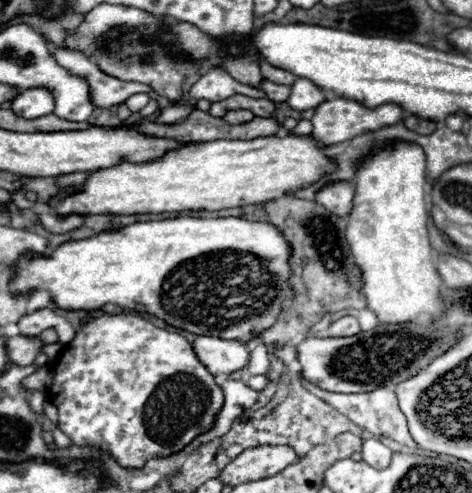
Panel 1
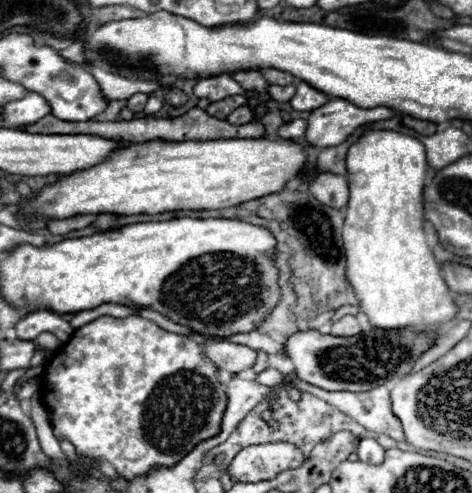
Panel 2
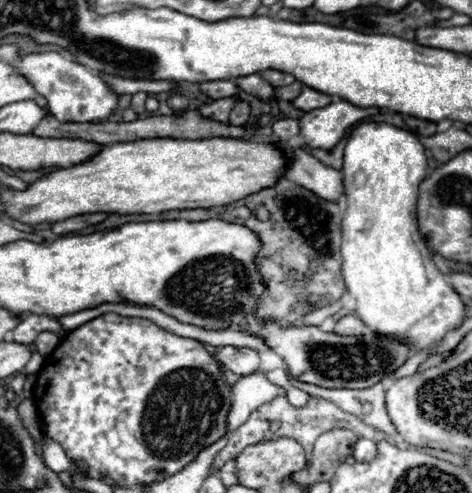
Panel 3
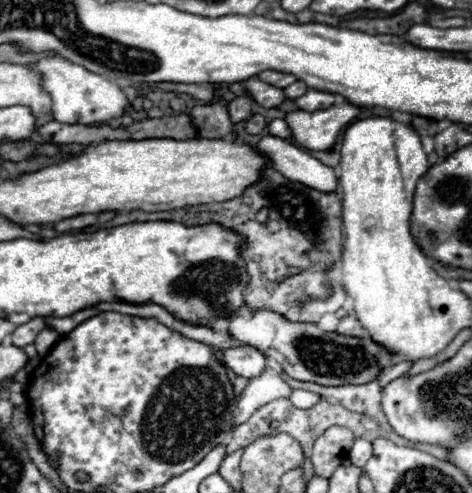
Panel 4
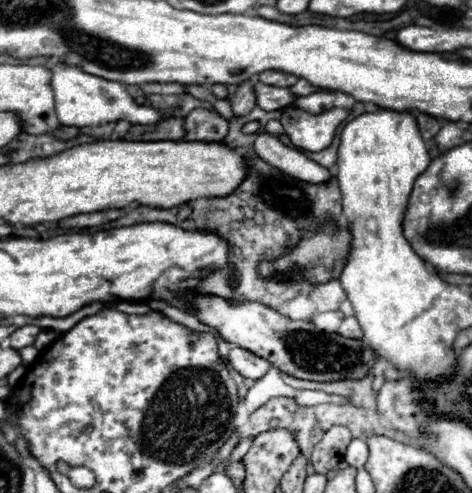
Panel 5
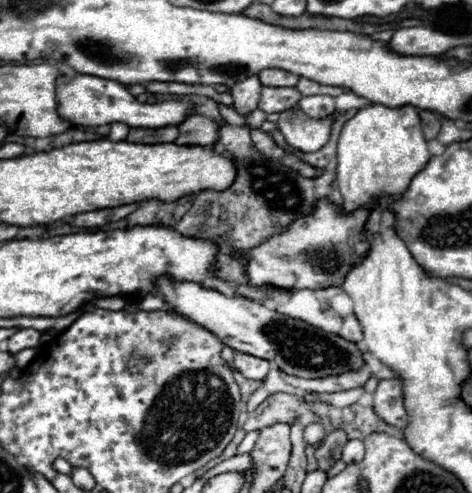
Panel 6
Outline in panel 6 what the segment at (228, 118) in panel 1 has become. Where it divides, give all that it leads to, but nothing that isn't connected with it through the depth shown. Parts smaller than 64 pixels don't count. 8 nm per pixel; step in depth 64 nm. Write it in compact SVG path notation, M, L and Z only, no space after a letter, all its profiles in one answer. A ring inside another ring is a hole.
M250 76L238 84L232 86L232 96L234 96L234 108L238 114L248 116L252 110L258 108L258 100L260 100L260 80L258 76Z

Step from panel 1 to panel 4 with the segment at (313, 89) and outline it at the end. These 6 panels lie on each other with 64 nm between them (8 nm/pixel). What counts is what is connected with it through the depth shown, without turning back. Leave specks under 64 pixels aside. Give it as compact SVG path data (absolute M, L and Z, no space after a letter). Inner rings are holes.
M308 90L304 96L300 96L296 100L296 106L300 110L306 110L306 112L314 112L314 110L320 110L320 108L328 108L332 104L334 104L334 94L320 92L320 90Z

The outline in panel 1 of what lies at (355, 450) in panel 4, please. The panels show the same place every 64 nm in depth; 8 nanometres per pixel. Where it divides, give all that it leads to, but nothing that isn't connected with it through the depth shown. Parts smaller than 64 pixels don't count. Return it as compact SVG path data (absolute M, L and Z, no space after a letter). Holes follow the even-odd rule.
M370 438L364 442L364 448L362 448L362 460L368 462L372 468L388 468L390 462L392 462L392 450L382 444L380 440L376 438Z

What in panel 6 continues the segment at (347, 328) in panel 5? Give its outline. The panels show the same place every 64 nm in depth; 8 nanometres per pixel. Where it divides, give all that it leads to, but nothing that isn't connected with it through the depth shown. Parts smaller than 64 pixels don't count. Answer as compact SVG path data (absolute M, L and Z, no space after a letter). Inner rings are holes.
M346 316L344 318L344 324L340 328L340 336L344 336L346 340L352 340L352 342L362 340L362 328L360 328L356 316Z

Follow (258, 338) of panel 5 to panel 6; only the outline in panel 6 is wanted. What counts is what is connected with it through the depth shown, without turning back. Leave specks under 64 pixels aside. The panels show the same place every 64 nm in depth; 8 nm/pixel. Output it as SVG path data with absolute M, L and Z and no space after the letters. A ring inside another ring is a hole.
M160 278L156 282L156 290L180 316L186 316L192 322L208 328L232 350L264 358L276 364L286 374L300 378L326 378L350 370L360 370L364 366L362 352L354 342L344 340L336 334L322 332L302 320L292 320L256 300L244 296L228 298L218 290L204 288L192 282L174 282L170 278Z

